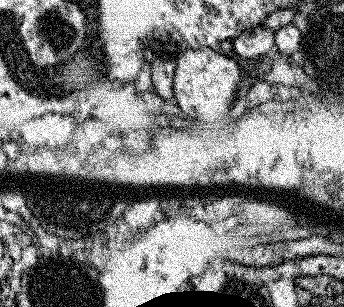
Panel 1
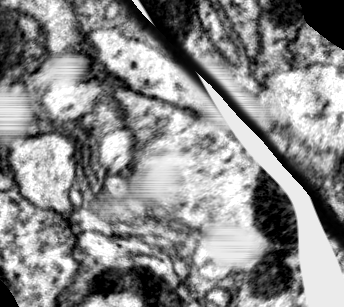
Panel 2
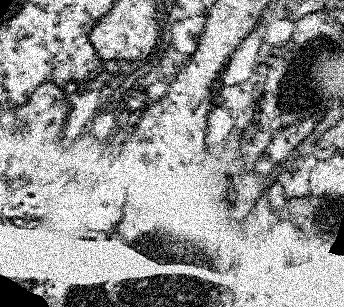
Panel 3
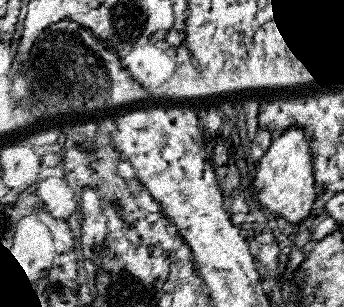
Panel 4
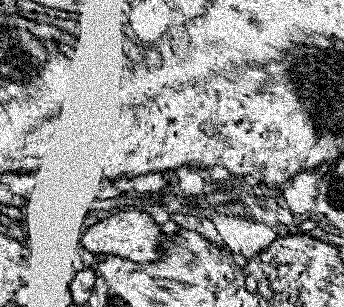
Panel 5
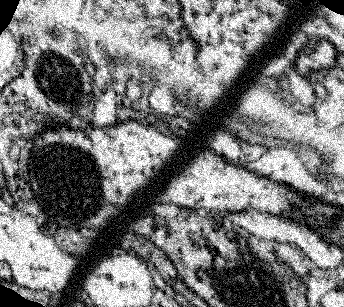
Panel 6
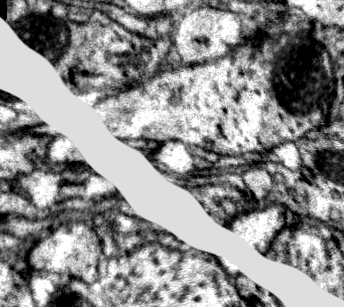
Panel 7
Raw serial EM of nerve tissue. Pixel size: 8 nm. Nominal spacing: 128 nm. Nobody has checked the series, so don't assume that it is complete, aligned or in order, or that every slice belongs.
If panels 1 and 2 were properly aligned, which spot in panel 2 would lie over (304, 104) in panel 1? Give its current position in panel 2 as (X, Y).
(26, 71)

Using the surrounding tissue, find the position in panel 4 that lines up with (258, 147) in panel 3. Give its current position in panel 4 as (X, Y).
(110, 216)

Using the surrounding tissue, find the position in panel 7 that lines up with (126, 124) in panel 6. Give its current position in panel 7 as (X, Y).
(272, 153)

